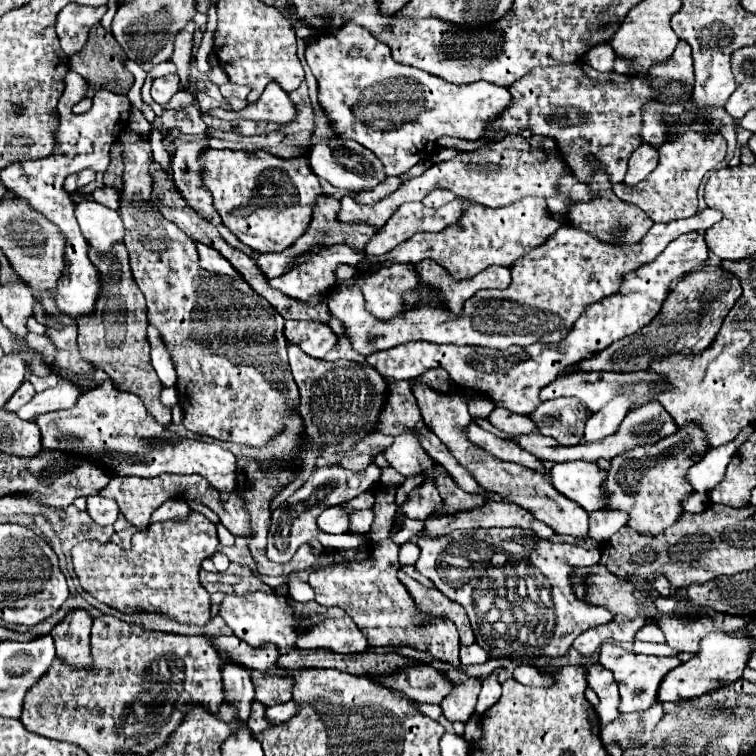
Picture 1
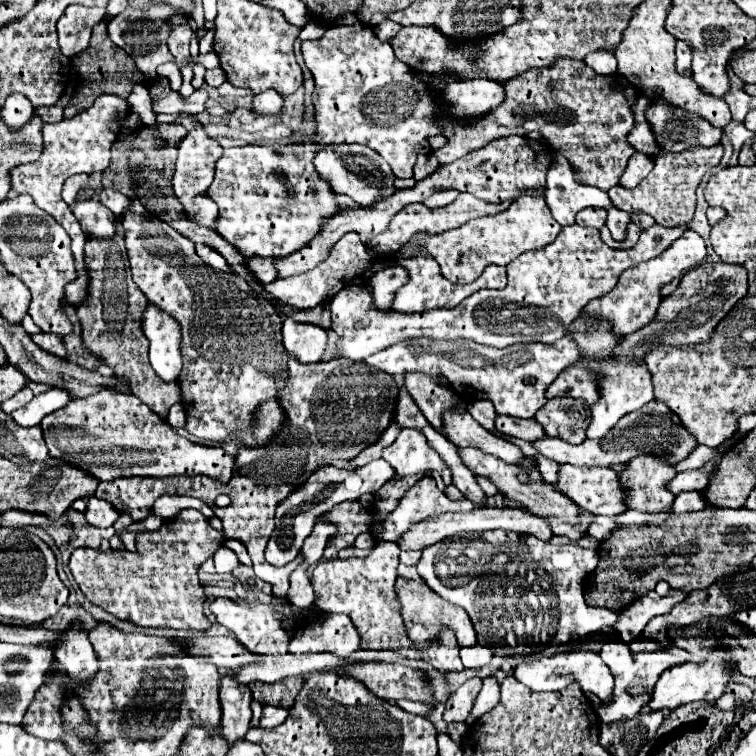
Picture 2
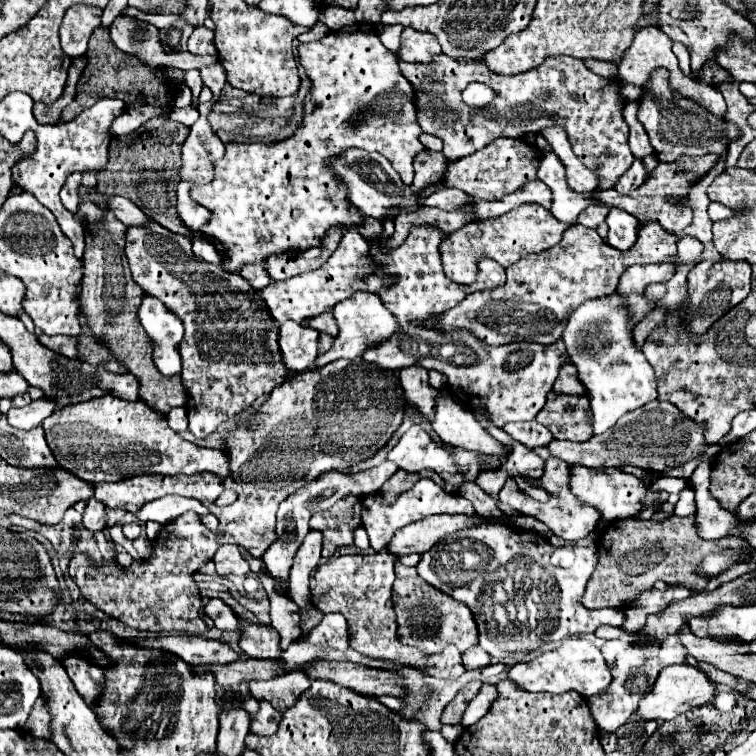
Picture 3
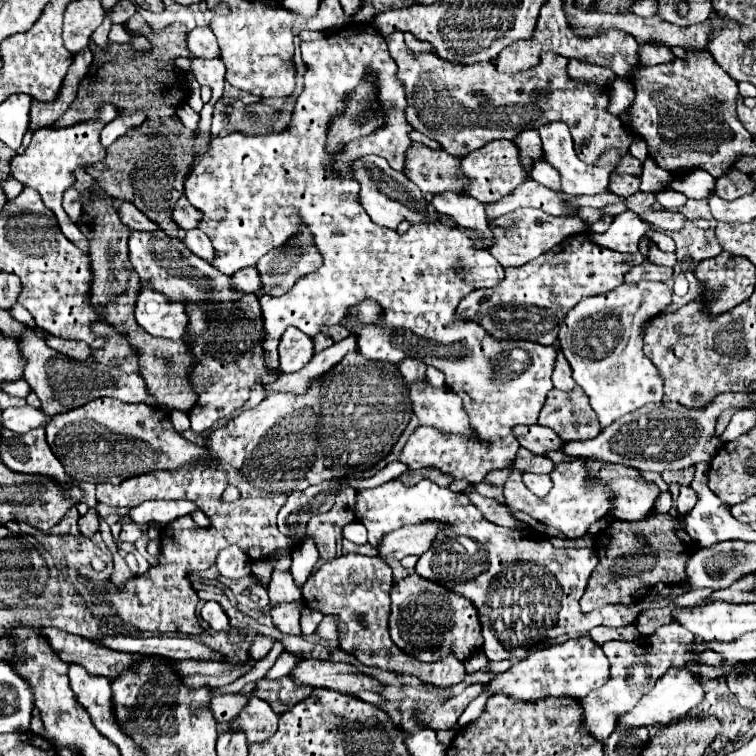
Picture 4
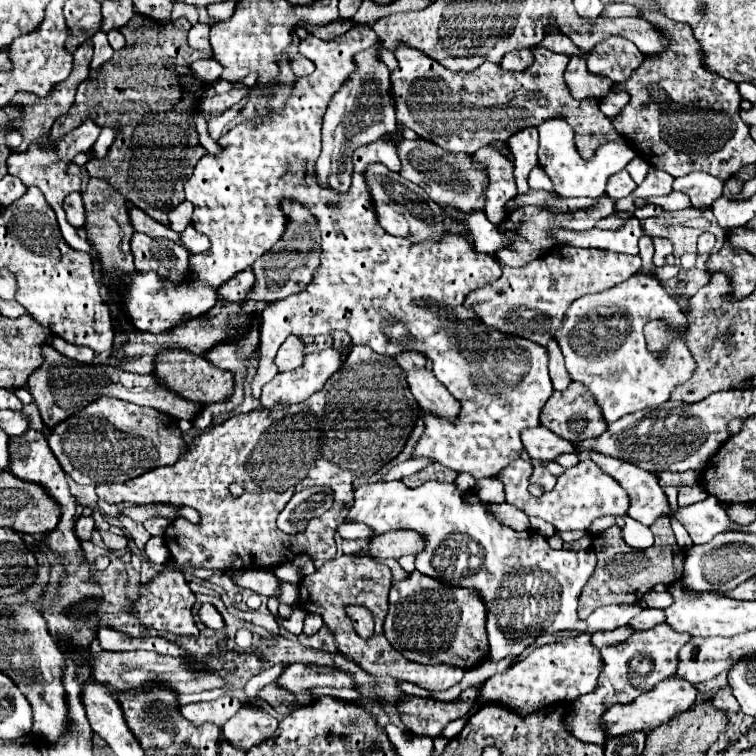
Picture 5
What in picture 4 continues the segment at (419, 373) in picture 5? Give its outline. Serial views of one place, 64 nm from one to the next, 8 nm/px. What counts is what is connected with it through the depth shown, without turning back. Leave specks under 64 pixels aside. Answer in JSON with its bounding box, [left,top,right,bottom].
[410,380,472,434]

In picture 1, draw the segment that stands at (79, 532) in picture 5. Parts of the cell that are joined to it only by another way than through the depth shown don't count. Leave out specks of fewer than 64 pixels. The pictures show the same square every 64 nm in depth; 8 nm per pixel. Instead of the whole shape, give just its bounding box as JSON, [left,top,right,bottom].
[86,494,120,526]

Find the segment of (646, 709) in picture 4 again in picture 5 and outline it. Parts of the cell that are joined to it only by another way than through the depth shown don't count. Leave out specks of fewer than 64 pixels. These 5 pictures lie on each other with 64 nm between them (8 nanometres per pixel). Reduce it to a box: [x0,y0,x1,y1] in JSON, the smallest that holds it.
[602,678,696,738]

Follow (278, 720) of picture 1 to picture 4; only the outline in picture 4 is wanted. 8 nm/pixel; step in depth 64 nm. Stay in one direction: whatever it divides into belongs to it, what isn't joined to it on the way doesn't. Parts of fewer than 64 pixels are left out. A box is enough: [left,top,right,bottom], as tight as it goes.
[230,694,278,744]

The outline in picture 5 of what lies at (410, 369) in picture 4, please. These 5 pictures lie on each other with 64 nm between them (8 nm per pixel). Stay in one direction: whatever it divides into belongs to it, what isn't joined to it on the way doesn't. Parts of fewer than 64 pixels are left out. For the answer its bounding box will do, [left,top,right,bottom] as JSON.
[396,352,426,372]

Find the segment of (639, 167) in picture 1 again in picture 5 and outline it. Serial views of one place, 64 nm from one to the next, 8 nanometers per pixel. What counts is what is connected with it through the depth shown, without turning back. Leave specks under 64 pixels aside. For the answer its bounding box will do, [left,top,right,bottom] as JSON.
[606,170,636,200]

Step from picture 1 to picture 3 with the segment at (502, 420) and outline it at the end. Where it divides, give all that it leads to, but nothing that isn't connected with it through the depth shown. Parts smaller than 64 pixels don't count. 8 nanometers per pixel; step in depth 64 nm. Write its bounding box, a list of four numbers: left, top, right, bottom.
[504,420,554,448]

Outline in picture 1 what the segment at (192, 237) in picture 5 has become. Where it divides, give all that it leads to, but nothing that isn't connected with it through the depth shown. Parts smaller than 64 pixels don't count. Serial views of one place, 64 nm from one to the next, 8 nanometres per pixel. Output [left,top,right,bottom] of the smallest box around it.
[196,244,240,280]

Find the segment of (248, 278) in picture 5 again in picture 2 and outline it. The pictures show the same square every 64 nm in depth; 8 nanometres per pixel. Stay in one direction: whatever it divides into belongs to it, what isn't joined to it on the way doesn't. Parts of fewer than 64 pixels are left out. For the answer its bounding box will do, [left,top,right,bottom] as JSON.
[246,258,276,284]

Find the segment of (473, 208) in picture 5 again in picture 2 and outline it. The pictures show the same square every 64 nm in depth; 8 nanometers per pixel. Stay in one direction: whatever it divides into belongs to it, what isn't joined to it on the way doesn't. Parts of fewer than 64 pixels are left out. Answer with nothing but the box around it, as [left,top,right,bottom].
[414,154,438,180]

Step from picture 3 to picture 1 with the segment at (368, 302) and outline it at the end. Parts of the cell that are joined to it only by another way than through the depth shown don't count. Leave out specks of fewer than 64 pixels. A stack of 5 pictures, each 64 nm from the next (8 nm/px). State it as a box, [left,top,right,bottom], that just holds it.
[328,208,722,356]

